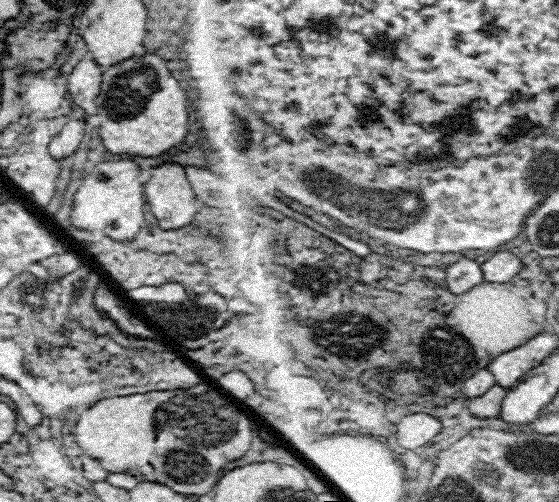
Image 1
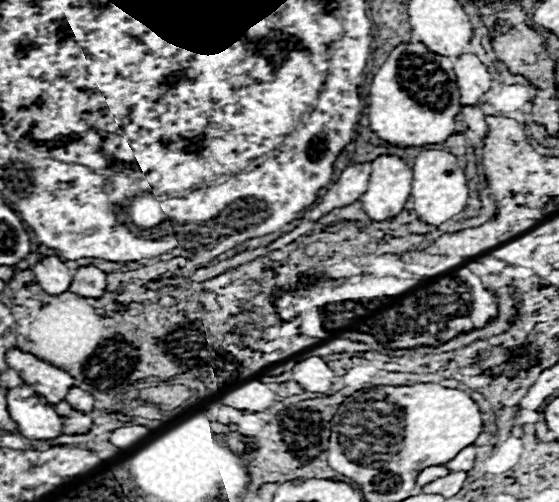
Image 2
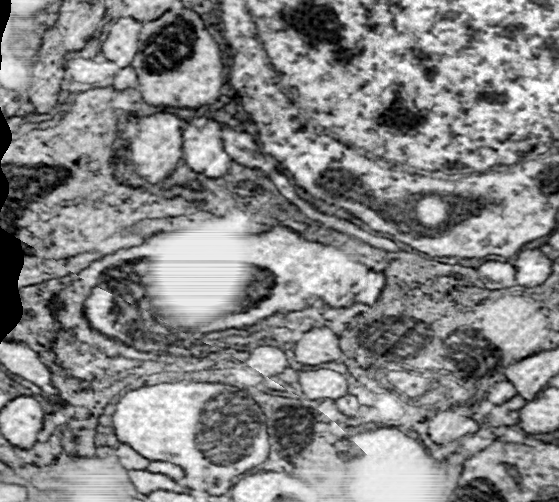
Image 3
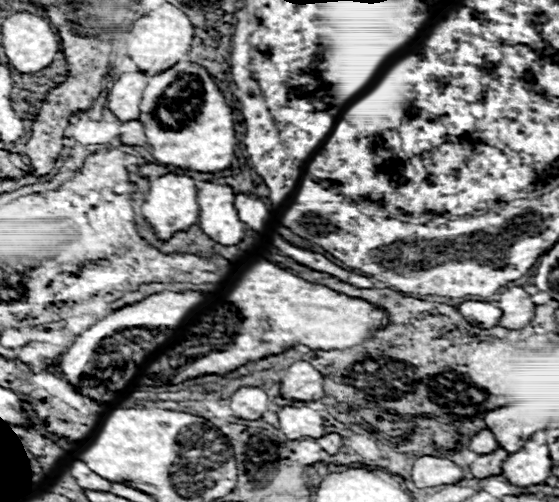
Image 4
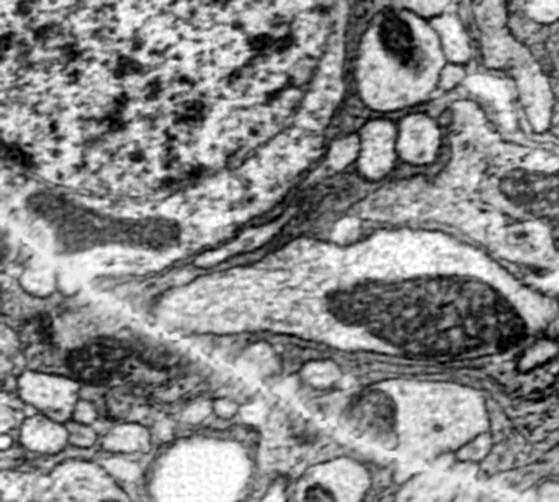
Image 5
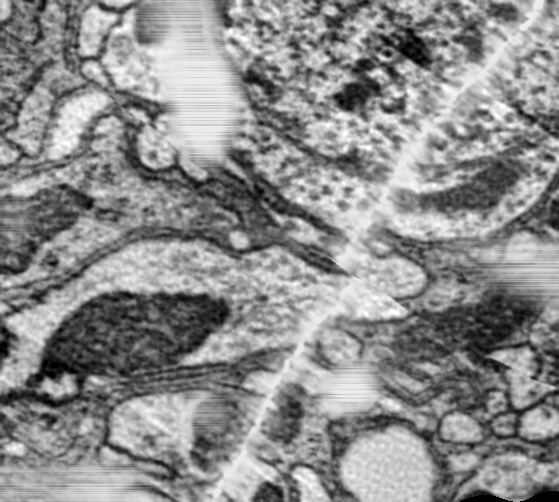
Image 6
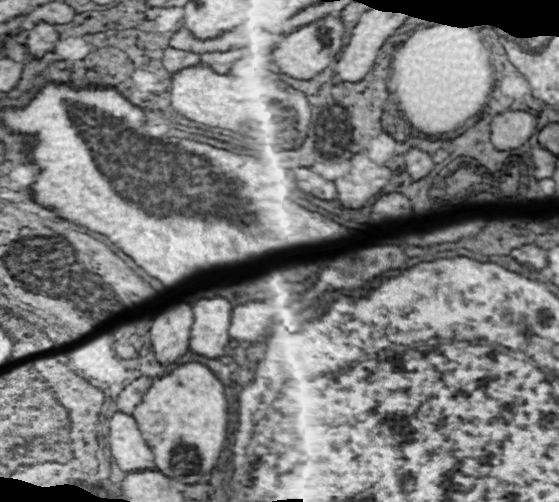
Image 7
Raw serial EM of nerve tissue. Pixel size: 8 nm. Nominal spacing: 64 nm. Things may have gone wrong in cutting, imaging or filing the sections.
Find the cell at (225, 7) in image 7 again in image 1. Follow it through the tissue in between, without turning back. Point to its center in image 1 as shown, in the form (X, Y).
(153, 500)

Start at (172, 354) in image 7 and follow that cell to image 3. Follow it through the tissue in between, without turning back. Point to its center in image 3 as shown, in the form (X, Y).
(154, 154)

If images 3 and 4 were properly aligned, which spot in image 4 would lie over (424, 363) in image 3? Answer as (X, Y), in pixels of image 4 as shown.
(402, 405)

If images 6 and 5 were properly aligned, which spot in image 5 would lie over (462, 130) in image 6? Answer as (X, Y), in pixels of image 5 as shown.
(95, 162)

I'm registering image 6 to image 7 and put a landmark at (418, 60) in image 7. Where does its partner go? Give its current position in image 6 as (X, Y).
(366, 480)

